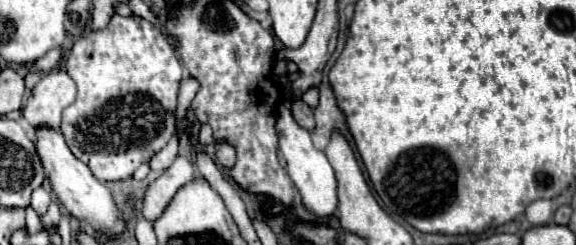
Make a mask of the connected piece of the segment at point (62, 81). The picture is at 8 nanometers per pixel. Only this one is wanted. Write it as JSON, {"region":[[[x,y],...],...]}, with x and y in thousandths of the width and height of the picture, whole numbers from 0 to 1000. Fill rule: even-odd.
{"region":[[[89,290],[54,363],[54,396],[40,445],[40,478],[57,518],[102,518],[106,453],[130,412],[130,331],[116,290]]]}

